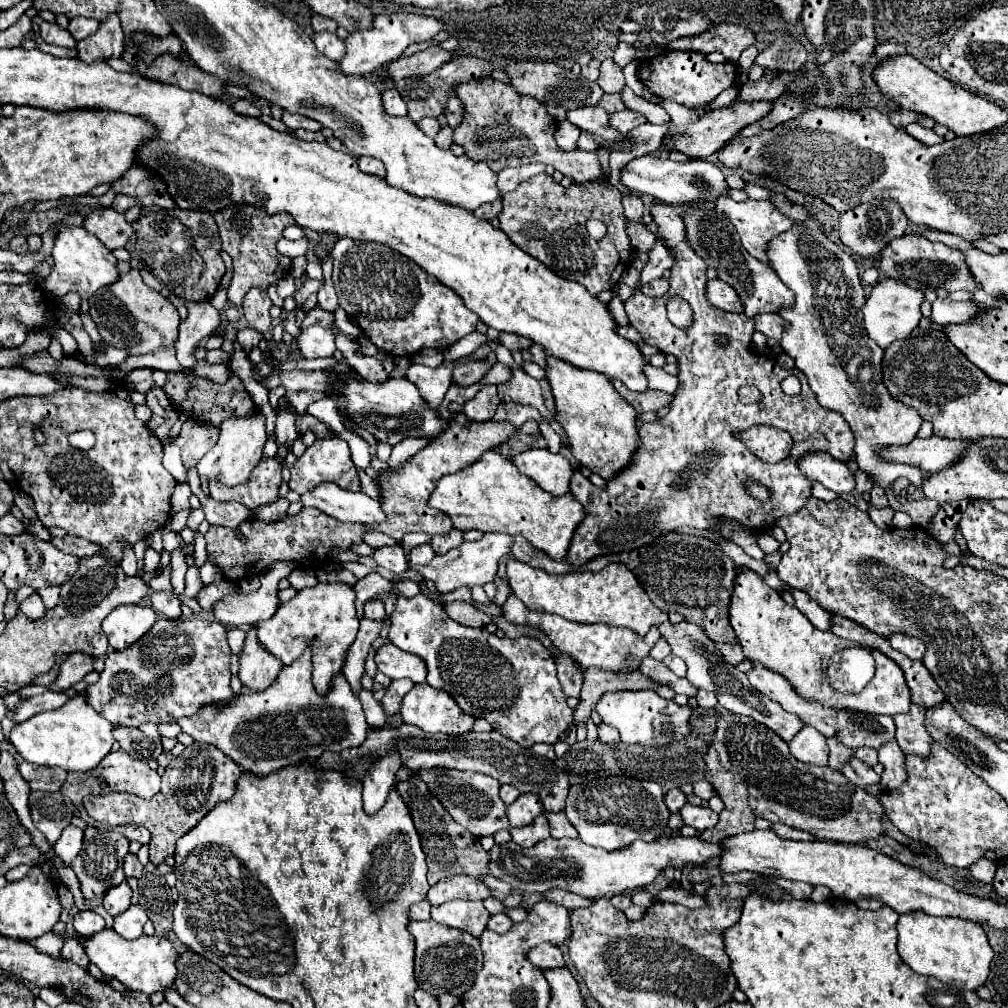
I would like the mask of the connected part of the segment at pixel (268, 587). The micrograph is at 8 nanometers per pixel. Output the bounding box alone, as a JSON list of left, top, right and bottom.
[212,561,298,625]

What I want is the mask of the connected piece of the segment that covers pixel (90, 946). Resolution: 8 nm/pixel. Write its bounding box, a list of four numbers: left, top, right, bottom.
[80,929,178,995]

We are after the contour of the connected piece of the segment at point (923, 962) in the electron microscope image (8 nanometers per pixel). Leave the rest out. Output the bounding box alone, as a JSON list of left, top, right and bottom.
[898,911,994,991]

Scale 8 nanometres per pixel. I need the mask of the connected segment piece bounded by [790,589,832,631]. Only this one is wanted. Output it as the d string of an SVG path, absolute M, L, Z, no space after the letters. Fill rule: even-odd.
M792 589L790 591L792 597L794 597L794 607L798 607L810 621L816 629L822 629L826 631L830 627L830 619L832 615L828 611L824 611L818 603L814 603L812 599L808 599L808 595L804 595L804 591L798 591L798 589Z

